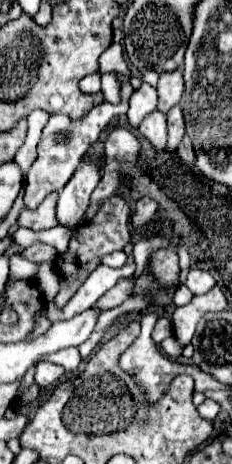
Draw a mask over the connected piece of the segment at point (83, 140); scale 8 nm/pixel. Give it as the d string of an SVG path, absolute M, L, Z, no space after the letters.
M123 82L121 84L121 104L109 104L109 102L103 102L95 108L91 108L79 122L73 122L69 120L67 116L63 114L53 114L47 122L47 126L43 128L43 134L41 134L41 142L39 142L39 148L37 148L37 162L33 164L33 168L29 170L27 174L27 188L25 188L25 208L29 210L35 210L43 200L45 196L49 196L51 192L59 192L67 182L69 178L73 176L73 172L79 168L79 162L81 162L81 156L87 152L87 148L99 138L101 130L115 118L115 116L123 116L127 114L127 108L129 108L129 98L133 94L133 86L129 82Z

